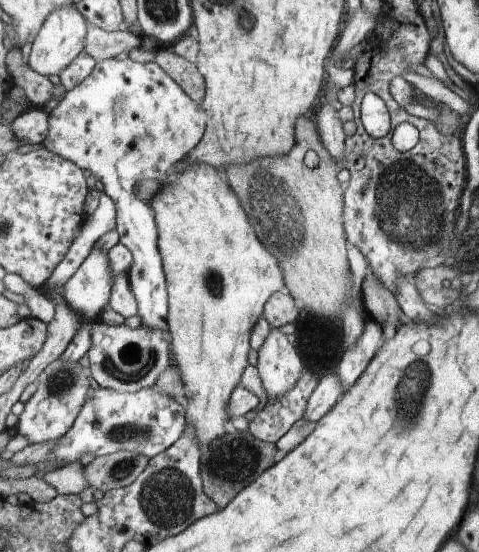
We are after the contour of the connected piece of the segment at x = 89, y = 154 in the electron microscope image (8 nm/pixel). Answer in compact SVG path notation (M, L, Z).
M106 59L99 62L82 84L68 91L66 98L51 111L47 140L43 143L54 154L71 160L104 184L104 191L116 204L117 227L121 243L133 252L134 262L129 270L129 282L138 301L138 315L142 325L152 329L169 329L169 287L166 286L165 266L158 250L158 225L154 209L137 197L136 182L156 178L168 172L170 166L181 163L200 144L205 136L209 113L196 102L156 62L135 62Z

